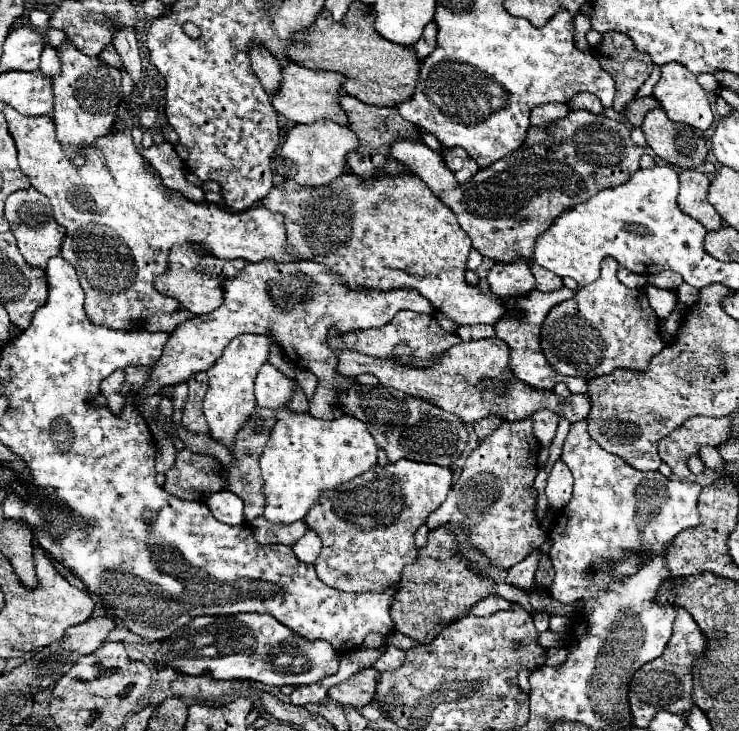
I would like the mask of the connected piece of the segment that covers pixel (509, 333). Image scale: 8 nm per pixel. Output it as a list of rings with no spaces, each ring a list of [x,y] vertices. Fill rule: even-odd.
[[[562,287],[558,291],[548,291],[548,293],[532,289],[526,295],[520,295],[520,297],[504,301],[506,313],[502,315],[502,319],[498,319],[498,323],[494,323],[494,331],[496,331],[496,337],[504,339],[508,343],[508,347],[512,349],[512,353],[510,353],[510,369],[514,371],[514,375],[520,381],[528,383],[530,387],[536,387],[536,389],[554,389],[554,385],[558,381],[564,381],[571,393],[586,393],[586,379],[558,375],[550,367],[550,363],[548,363],[548,359],[546,359],[546,355],[544,355],[544,351],[540,347],[540,327],[542,327],[542,321],[548,315],[548,311],[554,305],[570,299],[572,295],[574,295],[574,291],[568,289],[568,287]]]

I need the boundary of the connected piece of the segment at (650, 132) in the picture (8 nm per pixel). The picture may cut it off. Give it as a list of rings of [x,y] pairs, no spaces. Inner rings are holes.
[[[654,109],[654,111],[650,111],[650,113],[644,117],[642,131],[644,131],[646,141],[648,141],[648,145],[652,147],[652,151],[654,151],[660,159],[664,159],[666,163],[672,163],[674,167],[680,167],[680,169],[696,169],[696,167],[702,165],[704,159],[706,159],[708,149],[706,149],[706,139],[704,139],[704,135],[702,135],[702,131],[670,121],[670,119],[666,117],[666,111],[662,111],[662,109]]]

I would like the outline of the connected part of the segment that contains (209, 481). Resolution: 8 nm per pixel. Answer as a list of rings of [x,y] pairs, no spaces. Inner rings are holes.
[[[182,449],[176,455],[174,467],[166,471],[164,489],[180,499],[204,503],[212,493],[226,489],[226,479],[216,459]]]

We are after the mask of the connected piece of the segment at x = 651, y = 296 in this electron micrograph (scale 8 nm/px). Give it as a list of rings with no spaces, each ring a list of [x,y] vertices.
[[[646,287],[648,301],[652,309],[658,313],[660,319],[666,319],[674,313],[674,307],[678,305],[678,295],[672,289],[658,289],[658,287]]]

